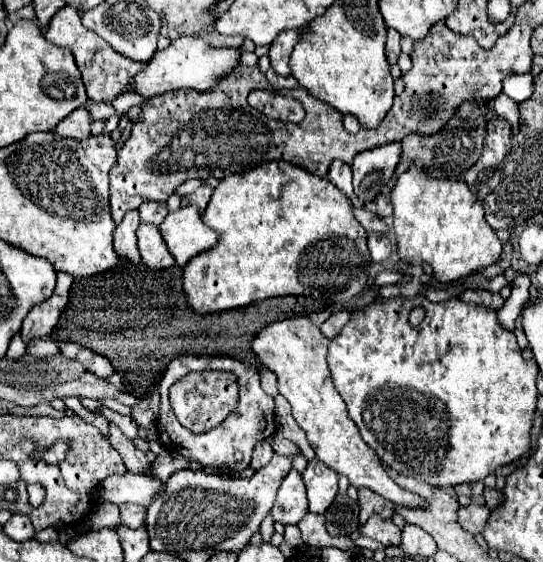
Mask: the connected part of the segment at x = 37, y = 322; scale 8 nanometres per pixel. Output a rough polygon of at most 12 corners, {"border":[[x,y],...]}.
{"border":[[58,273],[50,299],[24,319],[24,343],[48,337],[68,301],[72,277]]}

